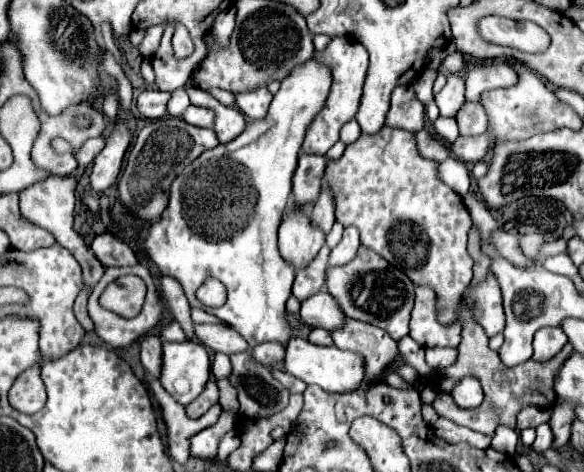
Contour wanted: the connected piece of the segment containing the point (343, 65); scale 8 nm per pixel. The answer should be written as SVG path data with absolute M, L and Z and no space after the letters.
M334 37L326 49L316 53L316 57L318 57L318 63L322 63L330 69L332 89L326 99L326 105L322 107L322 111L314 117L314 121L306 129L302 151L326 155L326 151L340 139L342 125L352 121L358 107L360 107L360 97L362 97L362 89L364 89L366 69L368 69L368 53L358 41L354 41L350 37Z

